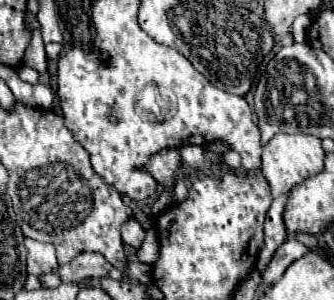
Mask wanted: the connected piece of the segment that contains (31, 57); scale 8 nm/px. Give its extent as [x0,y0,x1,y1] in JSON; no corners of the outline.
[23,25,47,71]

